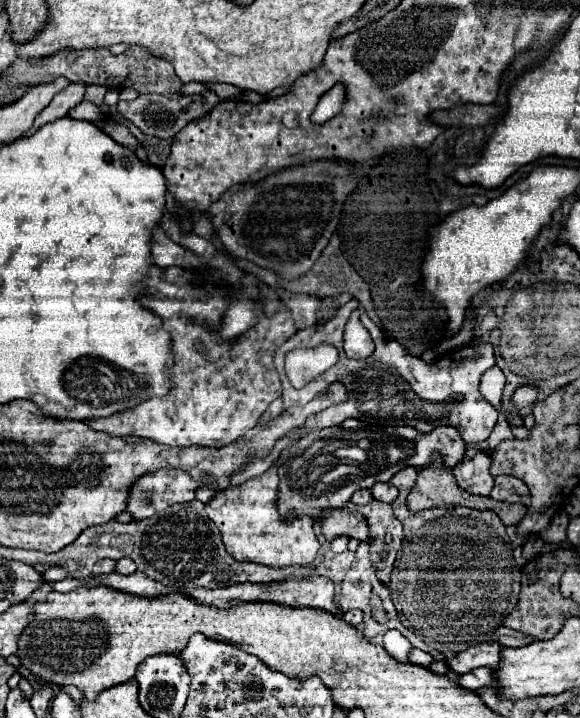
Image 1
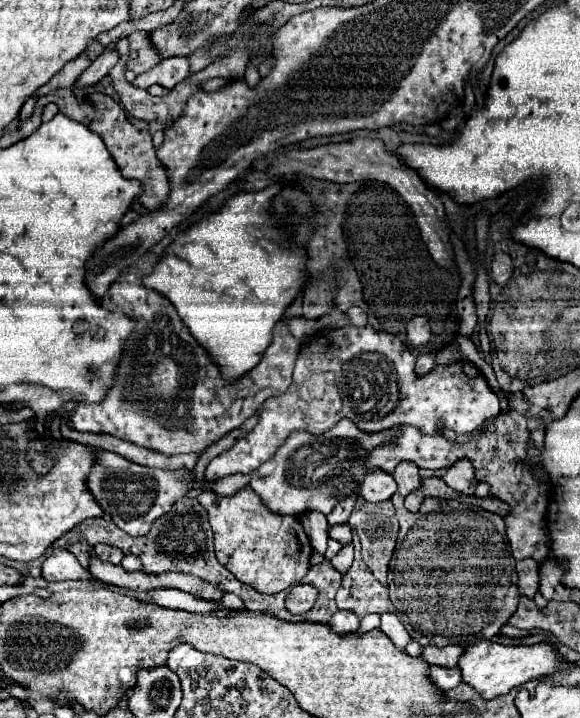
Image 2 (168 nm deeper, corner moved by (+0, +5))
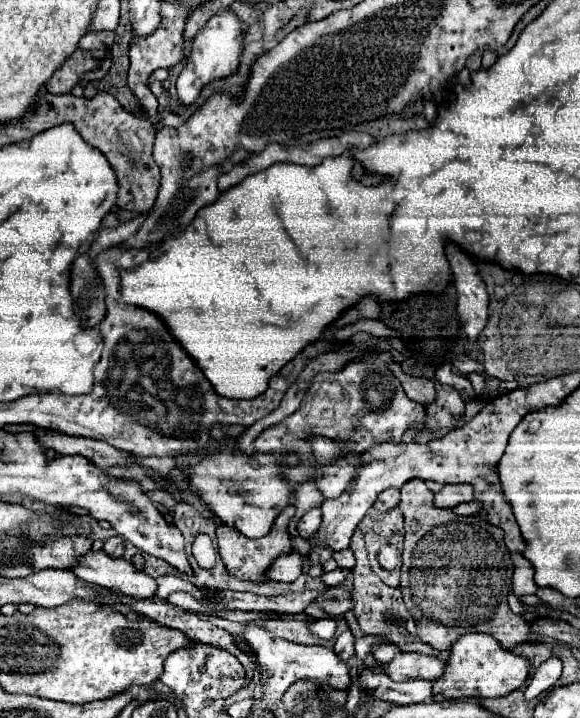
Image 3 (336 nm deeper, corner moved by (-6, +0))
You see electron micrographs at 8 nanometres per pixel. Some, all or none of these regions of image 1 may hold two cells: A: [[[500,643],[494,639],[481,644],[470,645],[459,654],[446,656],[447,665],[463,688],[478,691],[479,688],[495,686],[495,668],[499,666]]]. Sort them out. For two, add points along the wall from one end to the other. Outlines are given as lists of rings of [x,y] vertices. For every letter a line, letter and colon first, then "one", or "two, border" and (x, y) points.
A: two, border (494, 669), (481, 666), (465, 673), (454, 674)

